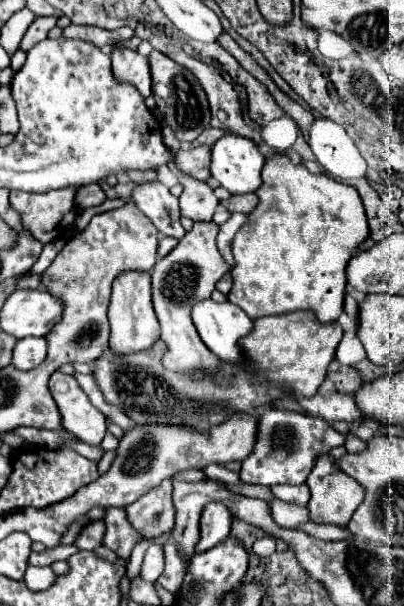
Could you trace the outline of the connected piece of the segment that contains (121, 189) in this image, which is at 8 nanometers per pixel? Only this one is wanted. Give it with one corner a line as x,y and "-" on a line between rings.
123,180
123,182
119,182
117,186
107,186
107,184
101,184
103,186
103,190
105,190
105,194
107,194
107,198
125,198
125,200
129,200
129,196
131,196
131,190
133,190
133,182
127,182
127,180

